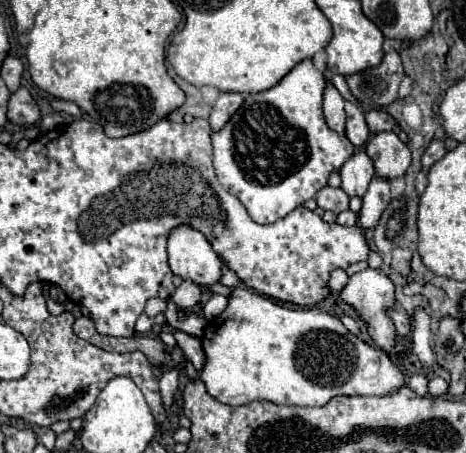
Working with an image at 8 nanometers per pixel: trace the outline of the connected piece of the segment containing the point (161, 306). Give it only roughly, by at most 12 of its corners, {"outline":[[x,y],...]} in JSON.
{"outline":[[152,298],[146,316],[154,318],[166,310],[166,300]]}

